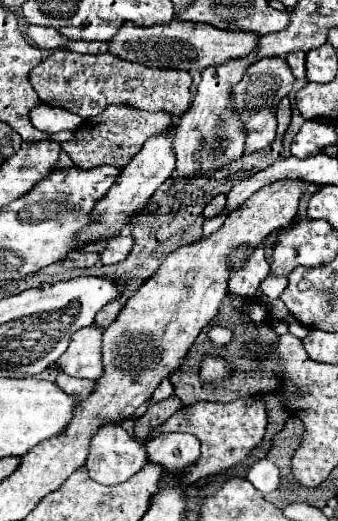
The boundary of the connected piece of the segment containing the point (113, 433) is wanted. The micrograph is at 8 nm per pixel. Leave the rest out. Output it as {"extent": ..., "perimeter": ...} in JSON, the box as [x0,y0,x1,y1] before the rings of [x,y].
{"extent":[85,425,147,485],"perimeter":[[[107,425],[93,435],[93,443],[91,443],[91,451],[89,451],[85,467],[93,481],[101,485],[117,485],[133,477],[137,471],[141,471],[145,463],[147,463],[147,451],[143,443],[135,441],[121,425]]]}

